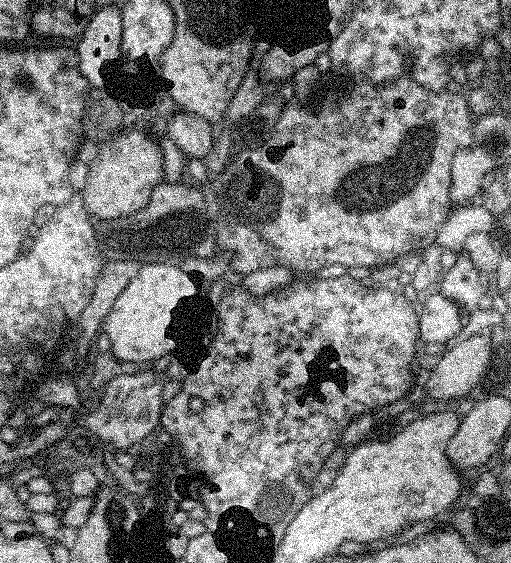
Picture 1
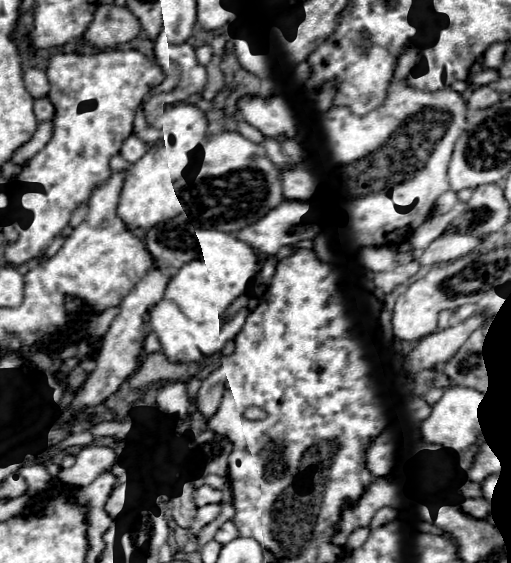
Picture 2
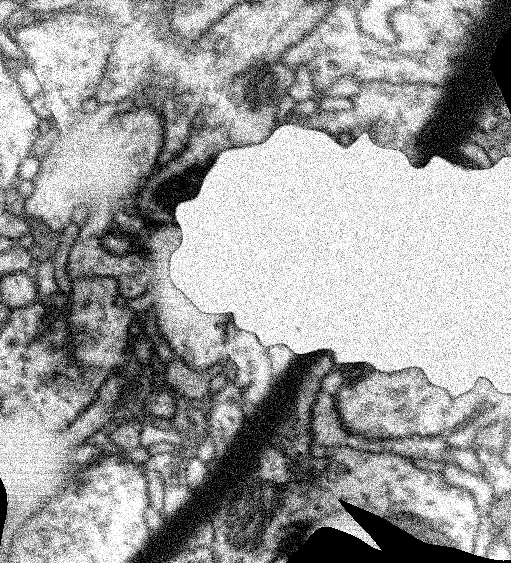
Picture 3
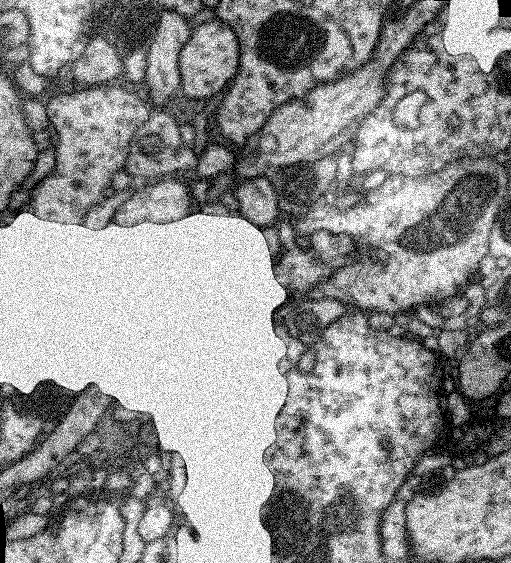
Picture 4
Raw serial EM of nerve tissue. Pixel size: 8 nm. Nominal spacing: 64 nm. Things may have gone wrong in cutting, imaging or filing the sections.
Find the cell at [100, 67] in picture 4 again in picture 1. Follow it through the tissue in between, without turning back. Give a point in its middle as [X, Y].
[53, 22]

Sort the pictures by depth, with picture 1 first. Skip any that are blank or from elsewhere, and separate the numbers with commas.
1, 2, 4, 3

